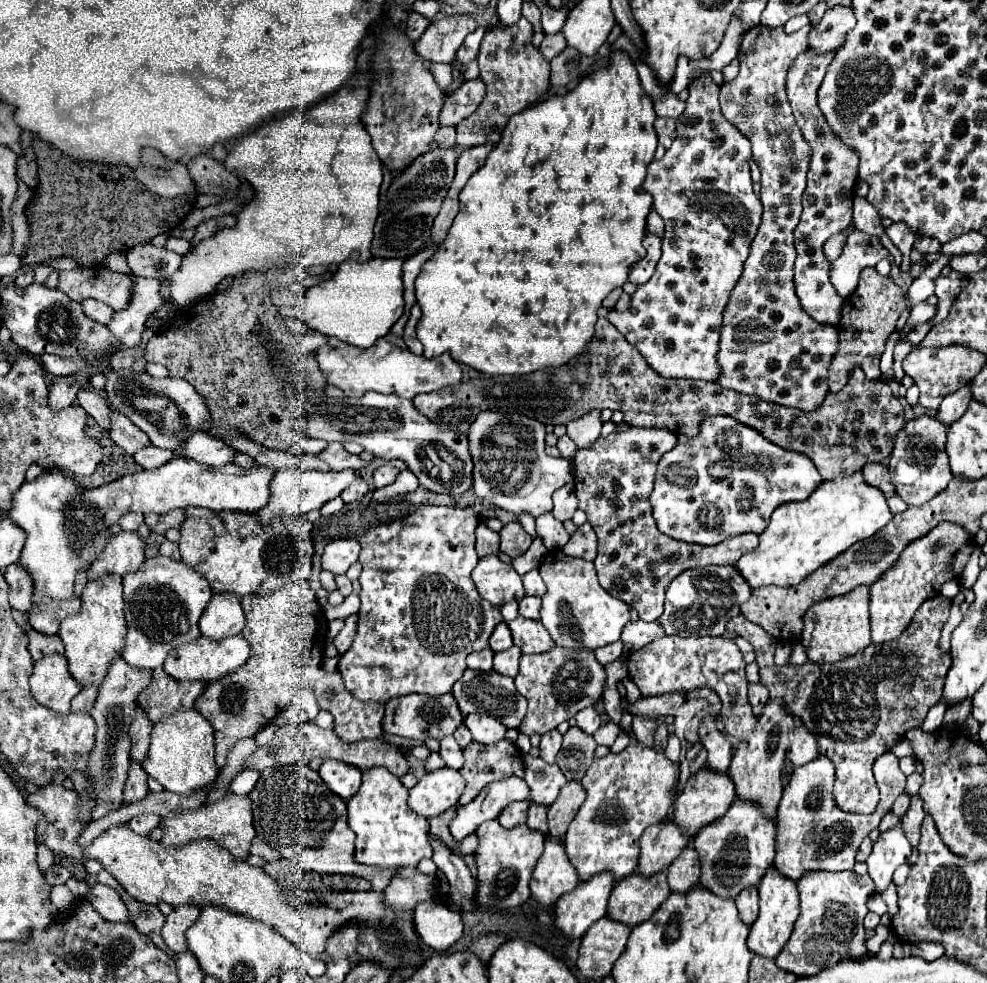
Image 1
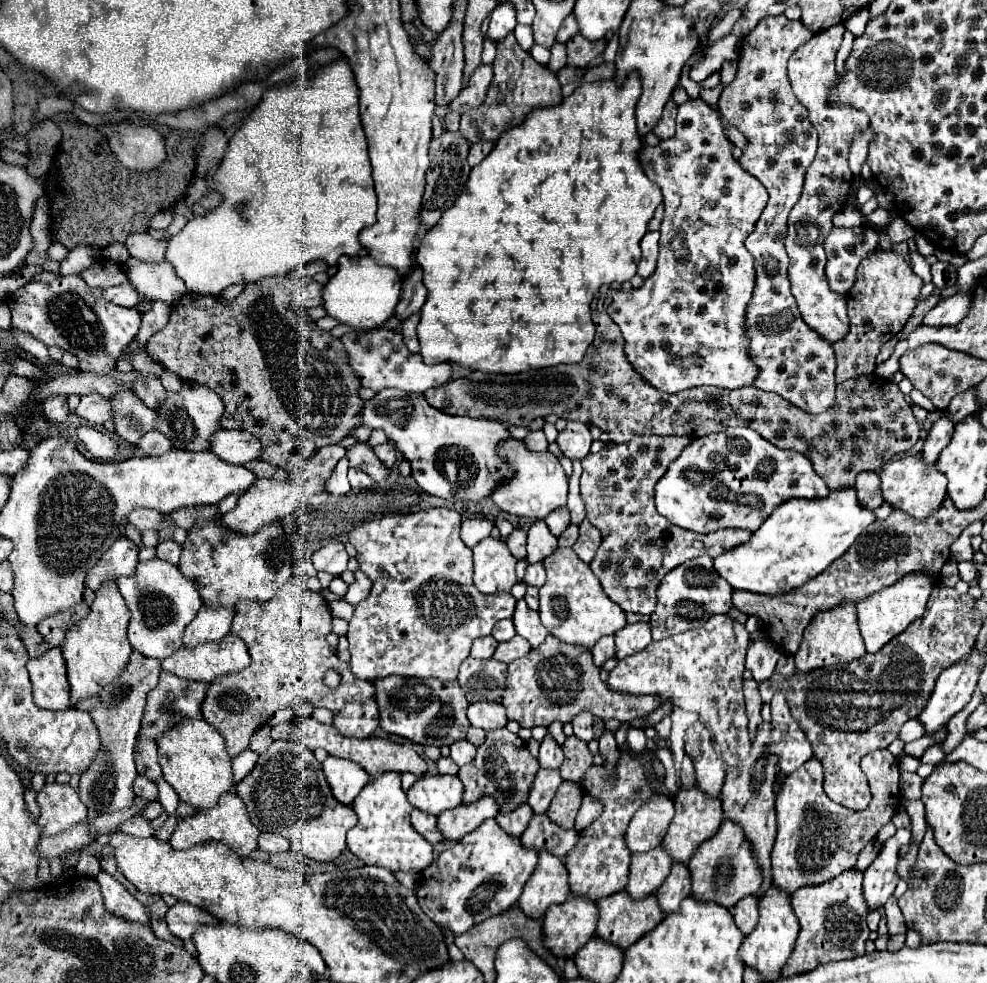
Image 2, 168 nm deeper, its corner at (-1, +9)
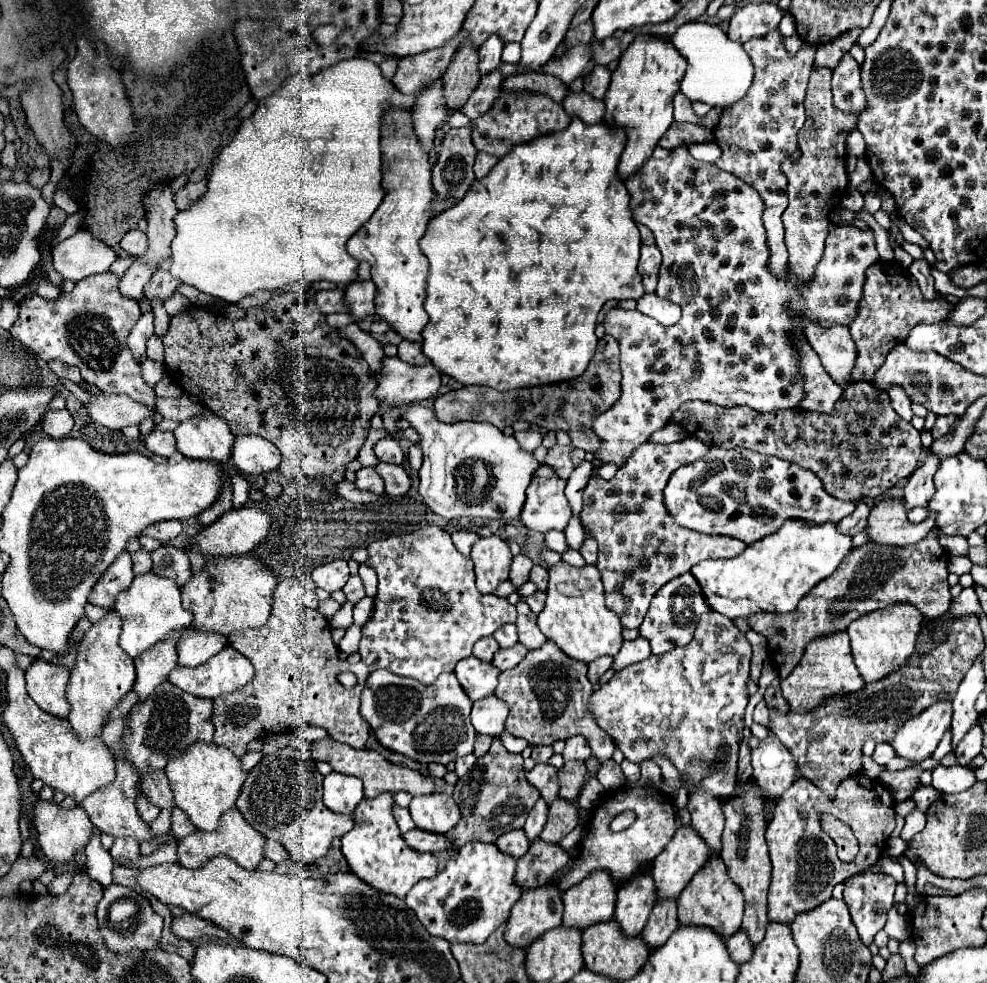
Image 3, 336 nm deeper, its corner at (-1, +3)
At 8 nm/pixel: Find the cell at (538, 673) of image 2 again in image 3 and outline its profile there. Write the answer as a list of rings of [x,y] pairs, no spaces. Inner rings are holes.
[[[553,641],[529,651],[511,671],[503,671],[495,695],[509,705],[505,729],[513,737],[523,737],[531,745],[553,745],[557,739],[583,735],[601,763],[612,758],[615,749],[612,738],[595,725],[595,717],[587,709],[593,695],[593,685],[587,679],[587,663],[567,657]]]

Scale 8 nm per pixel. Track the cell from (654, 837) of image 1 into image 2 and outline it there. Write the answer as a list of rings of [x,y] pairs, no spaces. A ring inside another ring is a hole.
[[[655,847],[643,855],[631,855],[627,895],[631,899],[643,899],[655,893],[669,875],[671,865],[671,857],[663,851],[663,847]]]

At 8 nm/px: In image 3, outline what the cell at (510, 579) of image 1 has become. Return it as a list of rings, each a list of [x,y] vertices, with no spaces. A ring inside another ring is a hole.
[[[481,537],[473,545],[471,559],[475,563],[477,589],[481,593],[493,593],[503,581],[509,579],[509,565],[513,553],[501,537]]]

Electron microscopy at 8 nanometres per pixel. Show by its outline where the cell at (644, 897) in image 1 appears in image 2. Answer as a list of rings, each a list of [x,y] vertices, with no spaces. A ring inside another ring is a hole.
[[[621,891],[619,895],[611,895],[611,899],[601,899],[595,905],[599,909],[599,921],[597,921],[595,937],[613,943],[619,949],[631,947],[635,941],[639,941],[643,935],[653,931],[663,921],[663,913],[659,911],[655,895],[649,895],[649,897],[639,899],[639,901],[631,901],[631,897],[625,891]]]

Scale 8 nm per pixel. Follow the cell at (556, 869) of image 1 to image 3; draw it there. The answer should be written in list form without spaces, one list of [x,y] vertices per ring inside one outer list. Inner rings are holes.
[[[541,885],[539,889],[527,889],[511,909],[505,939],[513,947],[529,947],[547,929],[559,927],[561,917],[563,901],[561,889],[557,885]]]

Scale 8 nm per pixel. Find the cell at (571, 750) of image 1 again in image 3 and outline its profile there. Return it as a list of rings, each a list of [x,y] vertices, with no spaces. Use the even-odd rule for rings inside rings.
[[[565,761],[565,765],[559,769],[559,797],[567,801],[575,801],[585,785],[587,767],[581,761]]]

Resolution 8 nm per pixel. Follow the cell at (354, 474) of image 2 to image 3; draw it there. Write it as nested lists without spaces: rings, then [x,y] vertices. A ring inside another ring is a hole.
[[[361,467],[355,473],[355,487],[361,491],[371,491],[375,495],[383,495],[385,487],[383,487],[383,479],[375,473],[373,467]]]

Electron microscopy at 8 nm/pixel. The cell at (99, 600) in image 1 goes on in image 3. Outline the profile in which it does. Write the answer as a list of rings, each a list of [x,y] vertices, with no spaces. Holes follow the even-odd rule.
[[[109,609],[107,615],[93,623],[91,629],[85,633],[83,641],[77,647],[75,667],[71,669],[71,679],[65,691],[65,697],[71,705],[69,723],[79,735],[79,739],[87,739],[93,735],[101,735],[101,727],[107,721],[107,713],[117,705],[117,701],[133,689],[135,683],[135,667],[133,659],[119,647],[119,633],[121,633],[123,619],[115,609]]]

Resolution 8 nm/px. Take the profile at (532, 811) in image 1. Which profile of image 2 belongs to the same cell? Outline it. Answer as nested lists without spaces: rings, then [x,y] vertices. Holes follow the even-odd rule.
[[[533,815],[527,831],[521,835],[521,845],[533,851],[547,851],[559,859],[565,859],[567,853],[577,845],[579,833],[575,829],[555,827],[547,815]]]

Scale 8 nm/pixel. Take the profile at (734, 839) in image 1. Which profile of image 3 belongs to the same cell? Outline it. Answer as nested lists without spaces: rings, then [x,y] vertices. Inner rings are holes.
[[[709,857],[709,861],[695,873],[689,885],[677,899],[679,905],[679,923],[681,925],[705,925],[713,927],[723,937],[733,935],[741,927],[743,919],[743,891],[735,881],[731,881],[727,873],[727,865],[723,865],[723,857]]]

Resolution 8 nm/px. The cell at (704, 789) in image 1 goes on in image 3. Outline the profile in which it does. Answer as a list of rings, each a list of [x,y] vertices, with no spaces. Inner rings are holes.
[[[681,825],[675,831],[675,837],[667,843],[667,849],[663,849],[663,853],[653,861],[657,895],[677,899],[707,859],[709,853],[707,845],[703,845],[703,837],[699,837],[691,825]]]

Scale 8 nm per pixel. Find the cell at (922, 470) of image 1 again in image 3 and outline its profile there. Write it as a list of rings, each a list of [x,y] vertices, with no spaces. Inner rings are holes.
[[[903,499],[875,501],[867,525],[871,541],[899,547],[921,541],[933,527],[935,517],[931,515],[927,515],[921,523],[911,523],[907,519],[907,505],[903,505]]]

